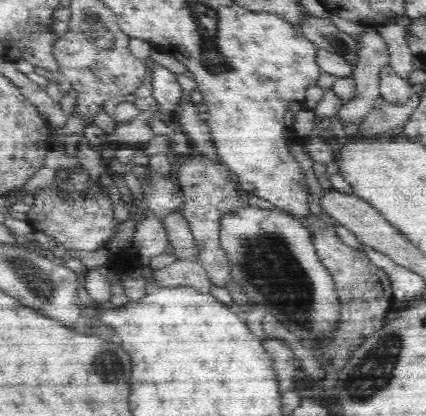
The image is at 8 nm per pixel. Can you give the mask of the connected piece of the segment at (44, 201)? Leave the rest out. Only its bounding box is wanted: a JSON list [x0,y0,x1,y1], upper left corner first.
[26,184,116,252]

